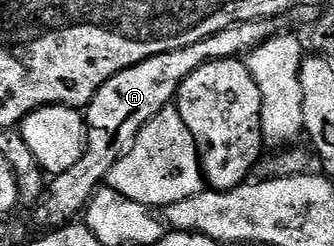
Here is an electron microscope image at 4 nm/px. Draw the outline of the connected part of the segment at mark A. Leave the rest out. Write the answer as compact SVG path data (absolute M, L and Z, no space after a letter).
M274 18L238 22L197 44L141 60L141 64L133 64L133 68L125 68L117 72L117 76L105 80L105 84L97 88L93 100L85 108L87 144L83 147L83 158L77 160L69 172L54 175L50 179L43 197L34 207L43 228L68 225L86 211L96 190L108 181L113 164L117 164L119 157L127 153L145 124L149 124L157 112L176 101L181 84L194 70L210 62L250 54L260 44L275 37L275 25L277 22Z

